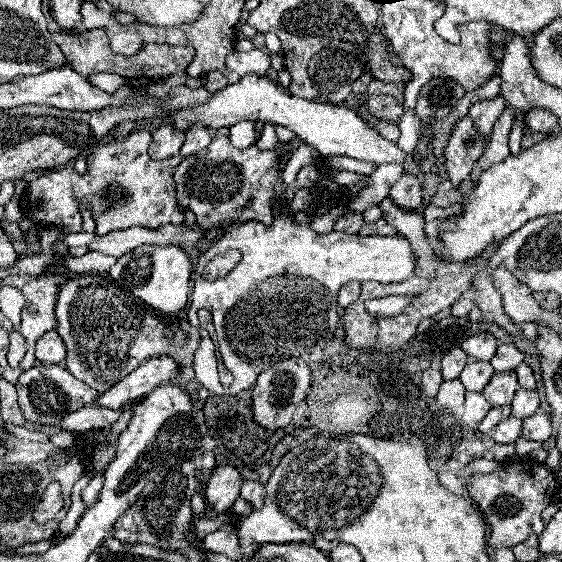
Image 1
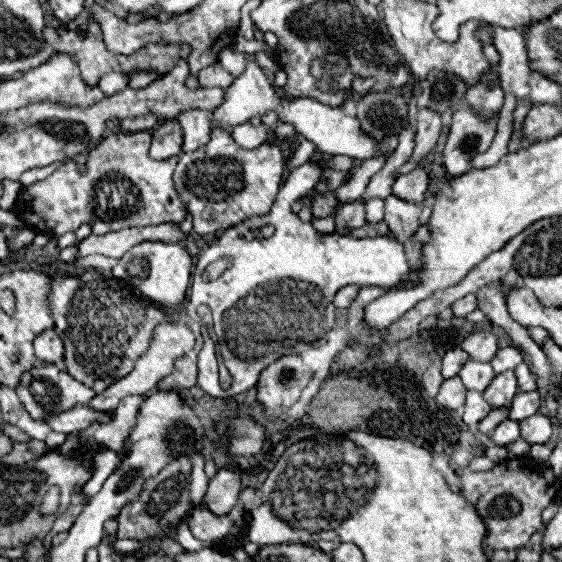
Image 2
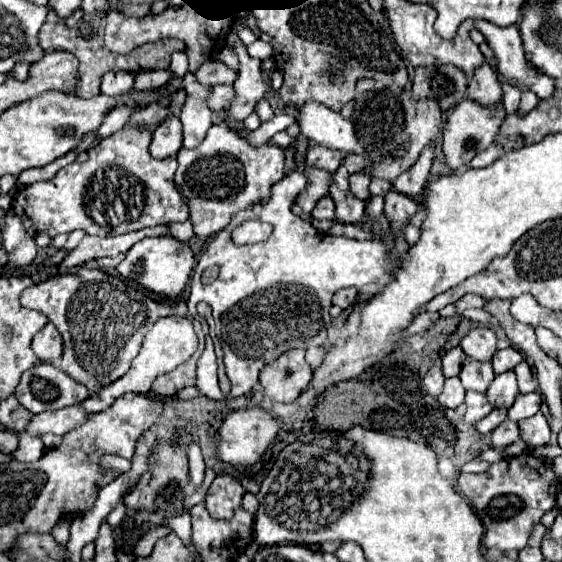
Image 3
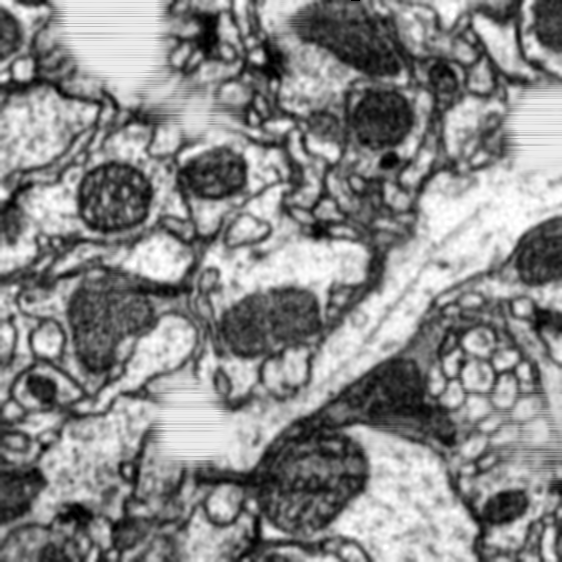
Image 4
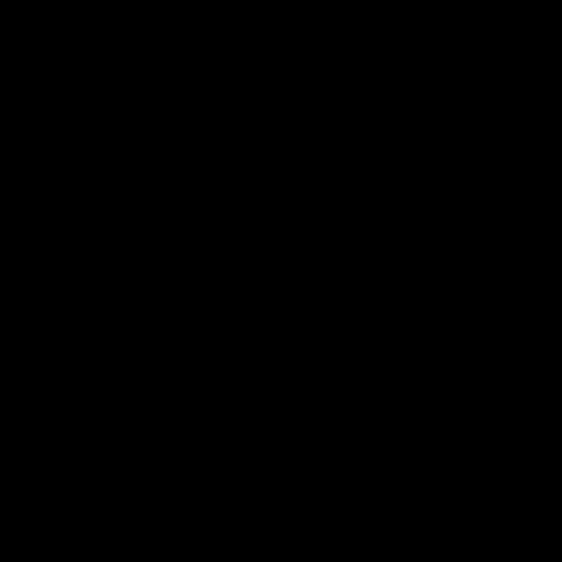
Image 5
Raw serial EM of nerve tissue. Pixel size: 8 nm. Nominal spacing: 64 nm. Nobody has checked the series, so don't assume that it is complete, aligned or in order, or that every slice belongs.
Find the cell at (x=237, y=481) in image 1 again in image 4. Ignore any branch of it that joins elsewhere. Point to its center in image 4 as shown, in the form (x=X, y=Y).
(x=223, y=505)

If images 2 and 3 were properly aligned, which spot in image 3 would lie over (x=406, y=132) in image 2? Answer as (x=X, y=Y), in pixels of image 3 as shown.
(x=406, y=132)

